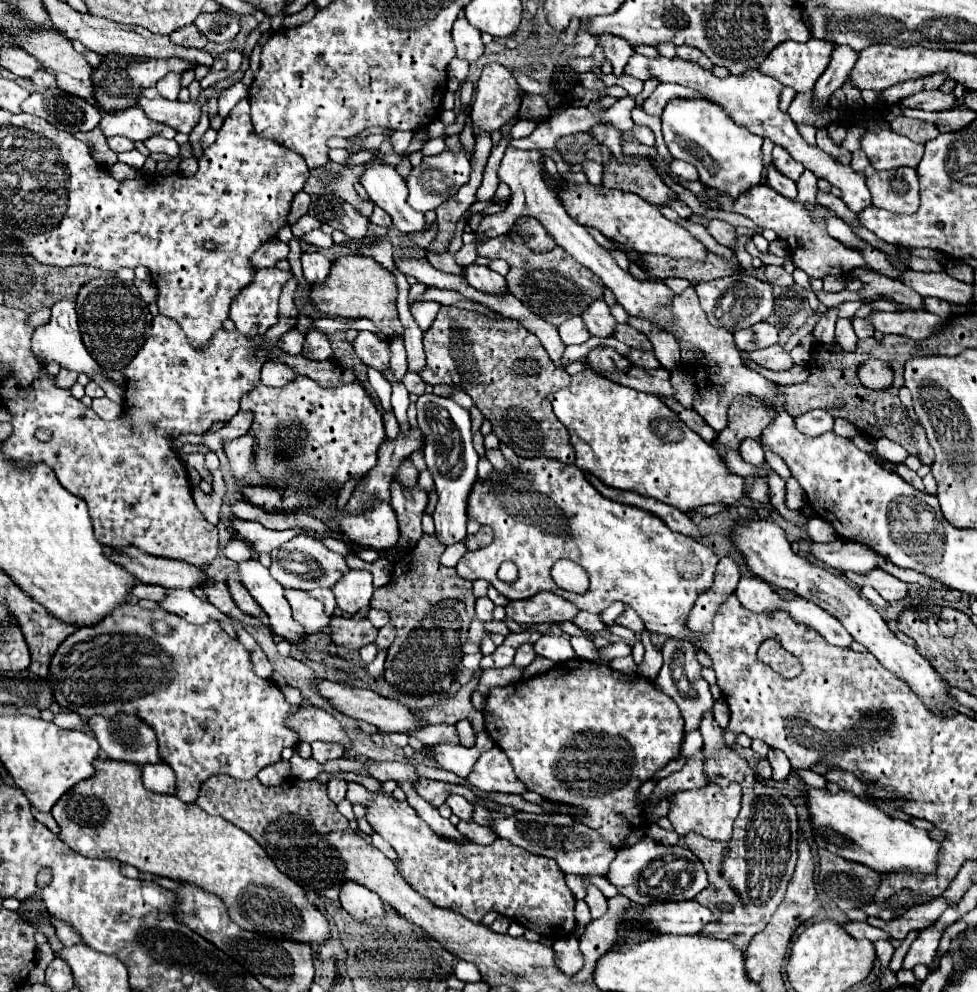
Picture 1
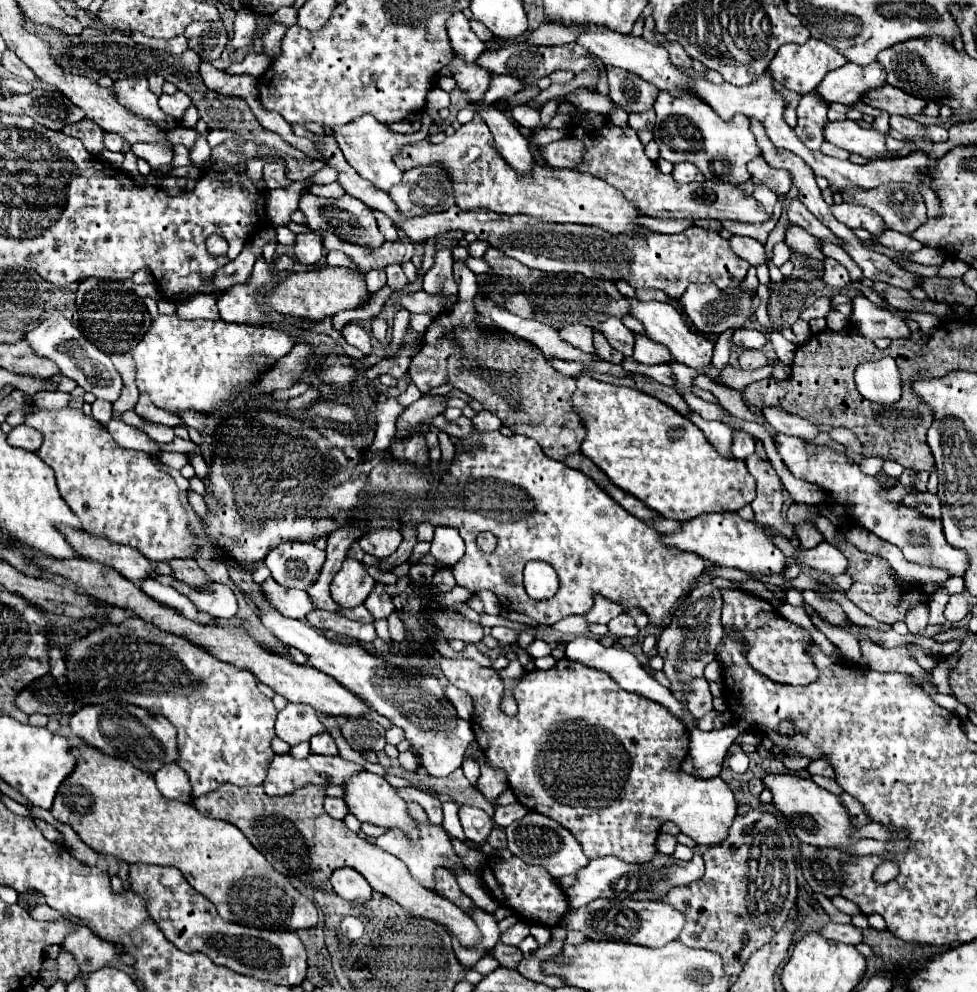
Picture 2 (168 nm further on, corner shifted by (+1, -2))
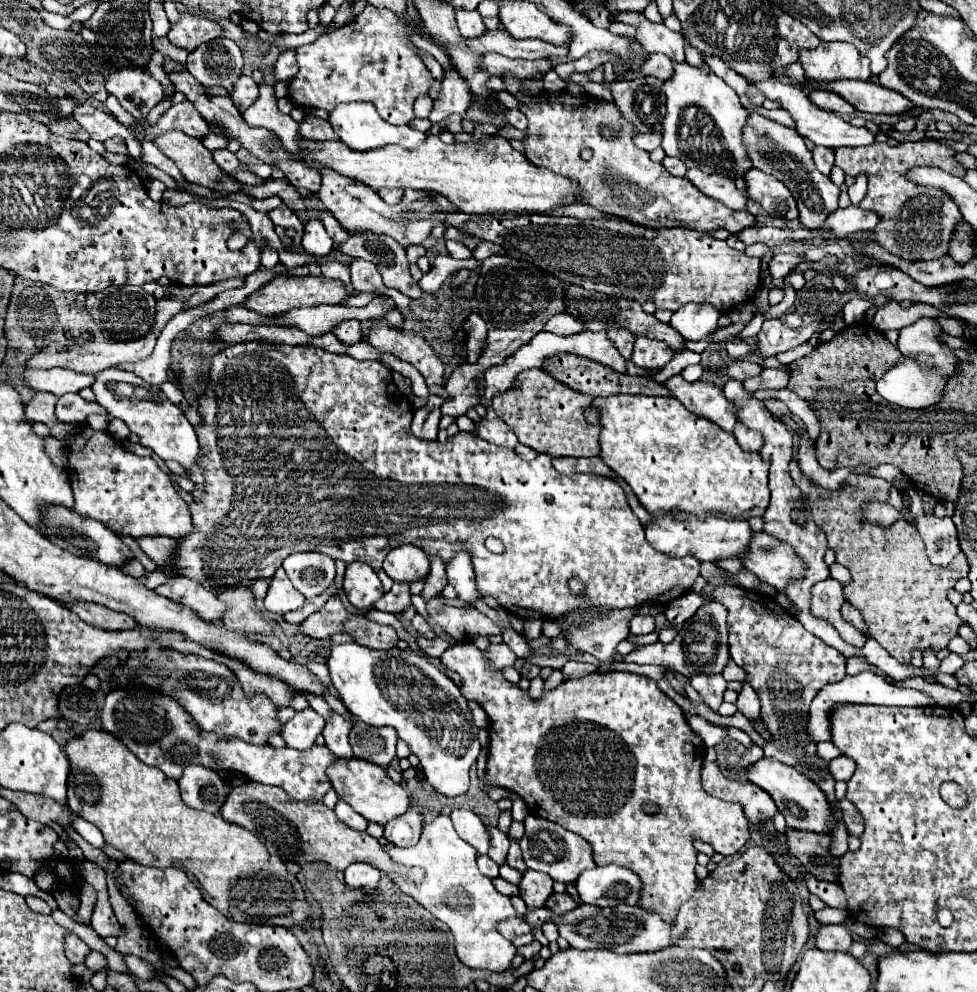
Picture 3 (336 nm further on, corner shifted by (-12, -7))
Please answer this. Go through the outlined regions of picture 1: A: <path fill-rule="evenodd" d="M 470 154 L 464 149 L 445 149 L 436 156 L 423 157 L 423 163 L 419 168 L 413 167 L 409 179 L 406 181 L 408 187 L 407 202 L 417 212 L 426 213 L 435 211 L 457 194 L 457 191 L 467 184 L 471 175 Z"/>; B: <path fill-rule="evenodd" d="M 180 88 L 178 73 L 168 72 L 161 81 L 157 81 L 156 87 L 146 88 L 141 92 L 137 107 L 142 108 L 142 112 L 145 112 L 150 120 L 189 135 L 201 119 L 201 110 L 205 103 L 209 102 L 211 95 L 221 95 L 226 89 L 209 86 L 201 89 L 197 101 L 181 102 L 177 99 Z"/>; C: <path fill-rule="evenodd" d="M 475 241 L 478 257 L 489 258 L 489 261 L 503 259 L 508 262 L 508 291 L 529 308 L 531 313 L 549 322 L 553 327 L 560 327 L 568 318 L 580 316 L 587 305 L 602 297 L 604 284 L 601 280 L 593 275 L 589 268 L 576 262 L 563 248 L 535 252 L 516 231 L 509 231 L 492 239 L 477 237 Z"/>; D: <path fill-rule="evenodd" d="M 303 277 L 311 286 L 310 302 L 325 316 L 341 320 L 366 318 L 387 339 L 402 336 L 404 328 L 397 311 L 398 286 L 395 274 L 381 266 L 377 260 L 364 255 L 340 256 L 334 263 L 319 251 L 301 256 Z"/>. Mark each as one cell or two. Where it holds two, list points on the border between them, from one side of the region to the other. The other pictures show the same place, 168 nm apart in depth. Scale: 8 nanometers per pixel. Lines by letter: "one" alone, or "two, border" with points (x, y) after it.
A: one
B: two, border (156, 87), (166, 99), (177, 100)
C: one
D: two, border (332, 263), (324, 280), (311, 286)

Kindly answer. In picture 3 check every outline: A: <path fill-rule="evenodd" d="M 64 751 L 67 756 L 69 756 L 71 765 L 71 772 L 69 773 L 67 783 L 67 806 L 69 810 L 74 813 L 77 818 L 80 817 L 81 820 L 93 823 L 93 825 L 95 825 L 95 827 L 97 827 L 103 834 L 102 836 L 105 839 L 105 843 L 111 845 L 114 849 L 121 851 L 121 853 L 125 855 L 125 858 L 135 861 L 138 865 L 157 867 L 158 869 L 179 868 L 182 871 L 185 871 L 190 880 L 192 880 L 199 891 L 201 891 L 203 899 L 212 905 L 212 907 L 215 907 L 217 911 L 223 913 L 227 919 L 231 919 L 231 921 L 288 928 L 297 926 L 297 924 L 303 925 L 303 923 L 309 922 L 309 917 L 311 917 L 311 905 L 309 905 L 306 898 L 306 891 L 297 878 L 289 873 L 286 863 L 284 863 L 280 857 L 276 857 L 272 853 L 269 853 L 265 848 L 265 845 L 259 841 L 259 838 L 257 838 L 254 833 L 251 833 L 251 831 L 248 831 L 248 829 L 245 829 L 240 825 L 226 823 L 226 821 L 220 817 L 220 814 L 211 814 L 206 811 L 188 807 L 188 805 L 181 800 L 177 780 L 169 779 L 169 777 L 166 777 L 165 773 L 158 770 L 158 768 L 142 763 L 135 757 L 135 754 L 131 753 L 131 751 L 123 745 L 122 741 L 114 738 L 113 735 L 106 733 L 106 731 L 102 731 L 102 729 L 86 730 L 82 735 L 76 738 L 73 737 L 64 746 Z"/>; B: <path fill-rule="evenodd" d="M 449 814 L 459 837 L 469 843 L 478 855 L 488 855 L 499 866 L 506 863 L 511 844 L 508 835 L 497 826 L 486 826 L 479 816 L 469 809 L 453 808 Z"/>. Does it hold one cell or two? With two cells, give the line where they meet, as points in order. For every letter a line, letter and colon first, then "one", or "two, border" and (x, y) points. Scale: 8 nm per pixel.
A: one
B: two, border (486, 826), (485, 830), (489, 839), (486, 854)

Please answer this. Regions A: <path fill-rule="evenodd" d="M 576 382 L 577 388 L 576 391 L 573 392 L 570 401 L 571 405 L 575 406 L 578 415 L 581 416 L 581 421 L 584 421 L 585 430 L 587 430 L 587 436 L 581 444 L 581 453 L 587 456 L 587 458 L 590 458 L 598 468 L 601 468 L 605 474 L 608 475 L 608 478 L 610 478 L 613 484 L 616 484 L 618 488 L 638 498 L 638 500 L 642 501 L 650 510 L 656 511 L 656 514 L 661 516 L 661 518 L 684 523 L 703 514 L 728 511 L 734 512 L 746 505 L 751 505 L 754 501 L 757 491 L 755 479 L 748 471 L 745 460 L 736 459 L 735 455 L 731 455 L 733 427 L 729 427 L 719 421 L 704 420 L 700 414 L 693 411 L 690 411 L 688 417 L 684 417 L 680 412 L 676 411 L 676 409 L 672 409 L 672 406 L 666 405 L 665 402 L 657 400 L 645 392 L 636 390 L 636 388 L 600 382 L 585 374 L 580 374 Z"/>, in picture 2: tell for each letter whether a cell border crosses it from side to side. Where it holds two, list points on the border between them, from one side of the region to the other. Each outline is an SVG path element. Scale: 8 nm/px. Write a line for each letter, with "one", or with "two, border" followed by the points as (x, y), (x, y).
A: two, border (687, 419), (721, 453), (730, 455)

